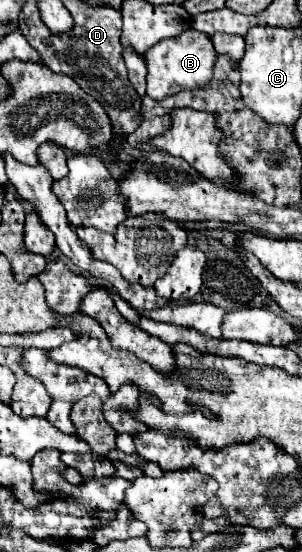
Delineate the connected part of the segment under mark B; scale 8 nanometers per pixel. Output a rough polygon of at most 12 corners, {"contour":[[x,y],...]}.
{"contour":[[190,28],[146,52],[150,98],[206,86],[216,62]]}

